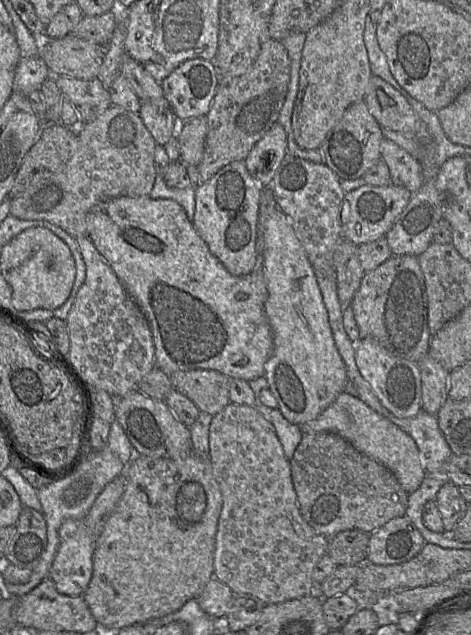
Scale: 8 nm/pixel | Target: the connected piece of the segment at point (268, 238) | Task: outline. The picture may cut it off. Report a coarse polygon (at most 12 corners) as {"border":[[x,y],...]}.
{"border":[[279,208],[265,221],[264,376],[302,426],[342,392],[312,264]]}

